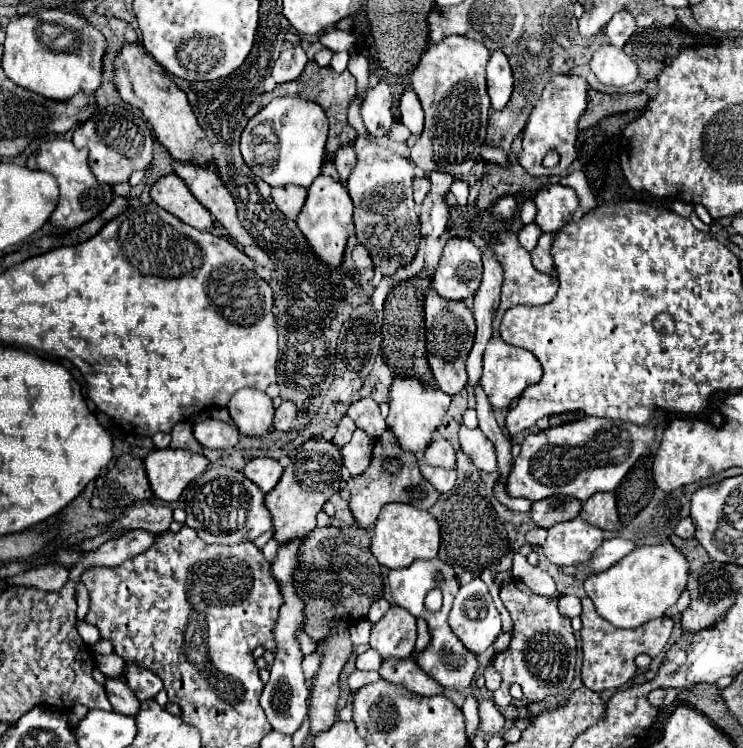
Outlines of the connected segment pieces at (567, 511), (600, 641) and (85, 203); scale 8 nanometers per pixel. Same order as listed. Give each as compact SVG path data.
M551 496L539 502L533 502L531 520L535 522L535 526L551 528L557 522L567 522L571 518L577 518L579 510L581 510L579 500L569 496Z
M589 598L581 600L583 612L581 612L581 646L583 646L583 668L581 668L581 680L583 686L595 692L603 690L617 690L623 684L627 684L635 676L635 656L637 654L649 654L655 658L663 646L667 644L671 630L673 630L673 620L667 616L649 620L637 628L631 630L619 630L617 626L609 624L605 618L601 618Z
M55 138L55 140L47 140L39 146L39 150L35 154L31 154L27 158L27 168L31 170L45 170L49 174L53 174L59 182L61 188L61 198L59 204L55 208L55 212L51 214L51 224L59 226L59 228L79 228L81 224L89 222L91 218L95 218L97 214L101 214L109 202L113 200L113 190L107 184L97 182L97 178L93 176L91 168L89 168L89 152L87 148L75 148L71 140L63 140L63 138Z

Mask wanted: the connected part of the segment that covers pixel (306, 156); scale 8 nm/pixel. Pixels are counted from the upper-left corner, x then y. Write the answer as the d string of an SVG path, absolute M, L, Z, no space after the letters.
M275 98L245 126L241 134L243 160L269 186L295 184L309 188L325 160L327 126L327 116L319 104L301 98Z

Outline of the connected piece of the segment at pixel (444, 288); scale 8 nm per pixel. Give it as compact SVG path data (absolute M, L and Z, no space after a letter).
M451 238L433 276L433 290L447 300L465 300L481 286L481 252L467 238Z

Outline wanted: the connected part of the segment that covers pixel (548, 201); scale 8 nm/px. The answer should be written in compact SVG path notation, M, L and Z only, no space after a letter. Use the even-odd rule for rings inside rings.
M553 184L541 190L533 200L537 204L535 222L543 232L561 230L565 224L571 222L571 216L579 206L575 190L561 184Z

